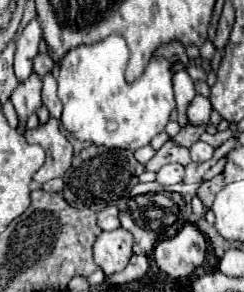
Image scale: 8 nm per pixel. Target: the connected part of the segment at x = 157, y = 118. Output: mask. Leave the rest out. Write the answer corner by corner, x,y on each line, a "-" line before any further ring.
100,43
80,45
76,49
70,49
60,61
58,97
64,105
62,127
80,141
136,151
164,131
170,113
176,107
170,67
178,61
178,57
152,59
134,83
126,83
126,61
122,63
122,59
118,59
116,55
108,55
112,53
114,45
116,43
104,49
100,47

